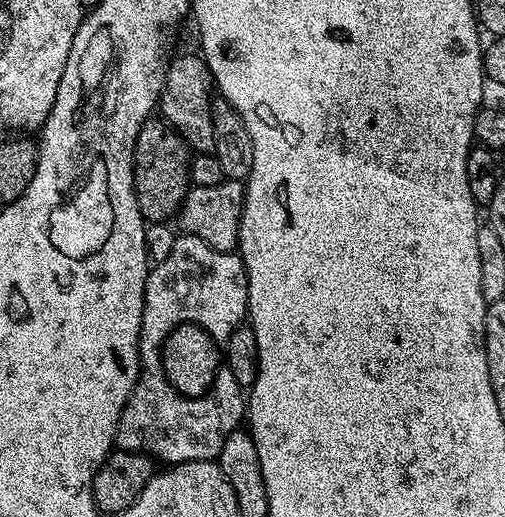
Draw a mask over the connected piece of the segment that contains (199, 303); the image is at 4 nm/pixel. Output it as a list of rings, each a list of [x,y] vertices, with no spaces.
[[[178,235],[166,258],[159,265],[157,262],[146,276],[144,315],[138,340],[138,382],[122,408],[114,443],[119,450],[145,453],[151,459],[166,461],[162,463],[167,466],[217,459],[228,435],[239,432],[241,425],[238,424],[244,421],[244,397],[238,394],[240,387],[230,369],[219,368],[214,382],[201,397],[184,397],[166,382],[162,370],[164,343],[148,353],[148,311],[186,311],[188,305],[206,311],[214,309],[214,325],[208,325],[204,319],[198,325],[208,331],[213,341],[227,341],[234,328],[248,317],[248,279],[241,256],[237,252],[221,253],[200,239]]]

